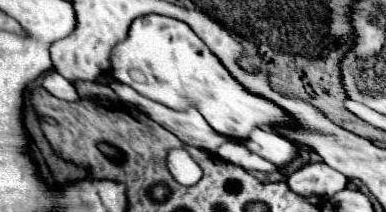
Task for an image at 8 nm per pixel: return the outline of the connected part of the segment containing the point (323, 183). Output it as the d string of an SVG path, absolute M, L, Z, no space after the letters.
M322 162L308 164L286 178L290 190L300 196L334 196L346 188L346 182L346 176Z

